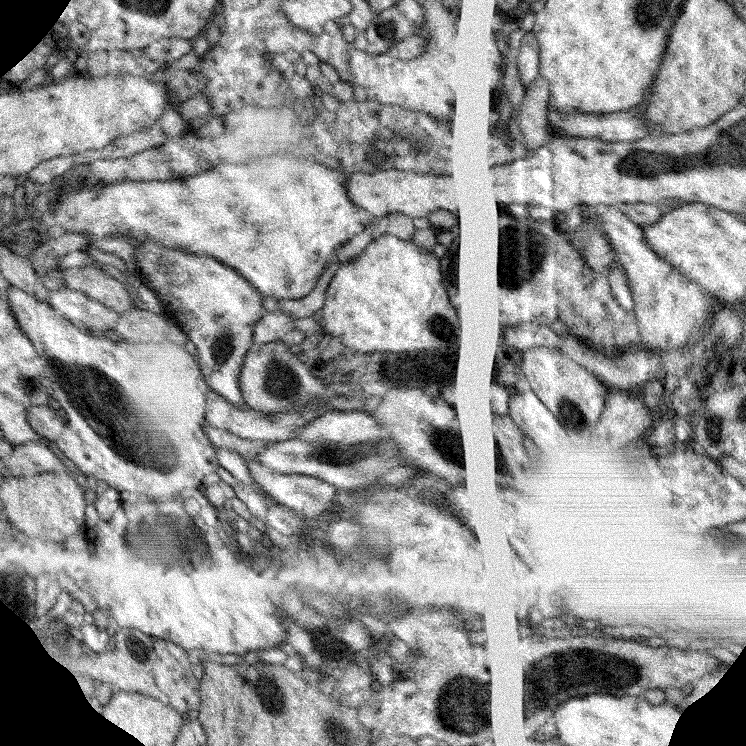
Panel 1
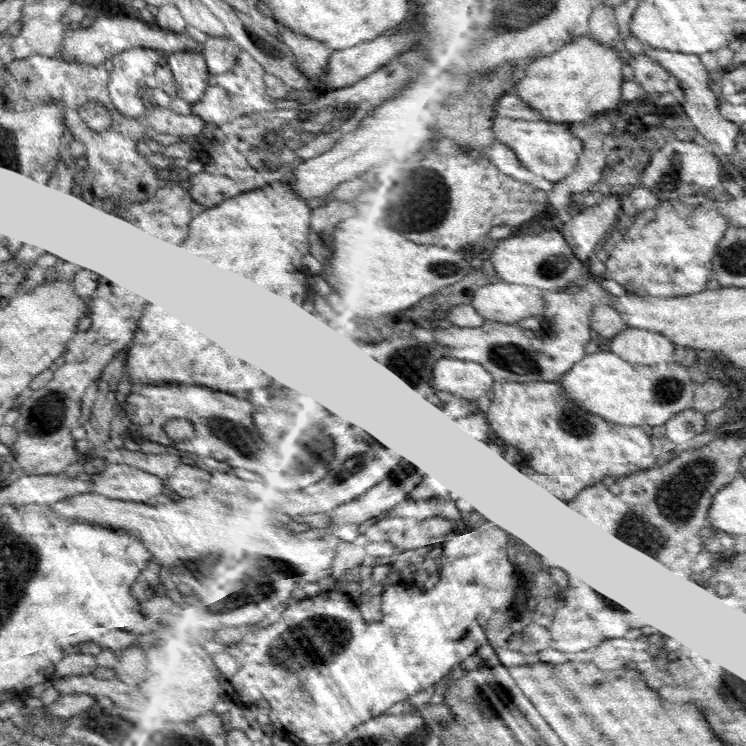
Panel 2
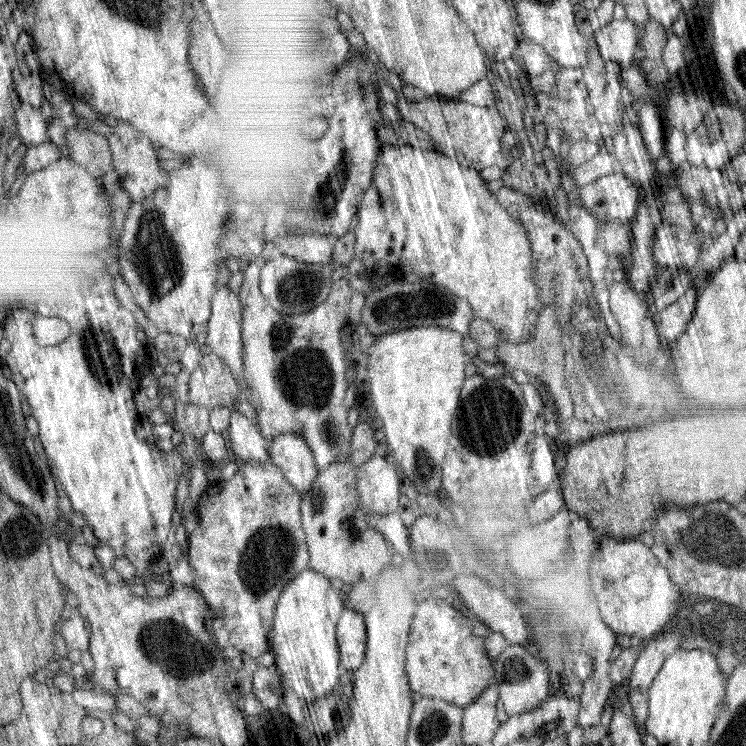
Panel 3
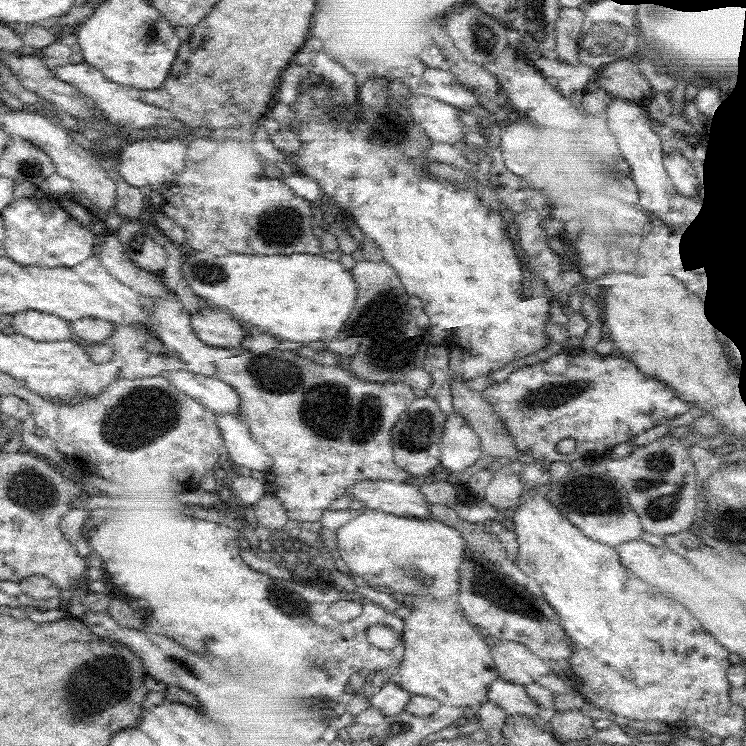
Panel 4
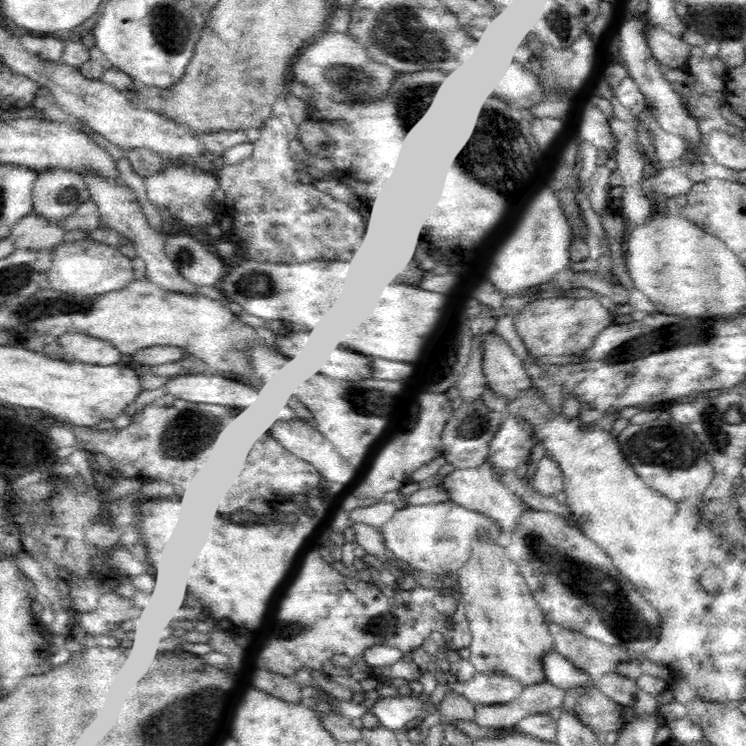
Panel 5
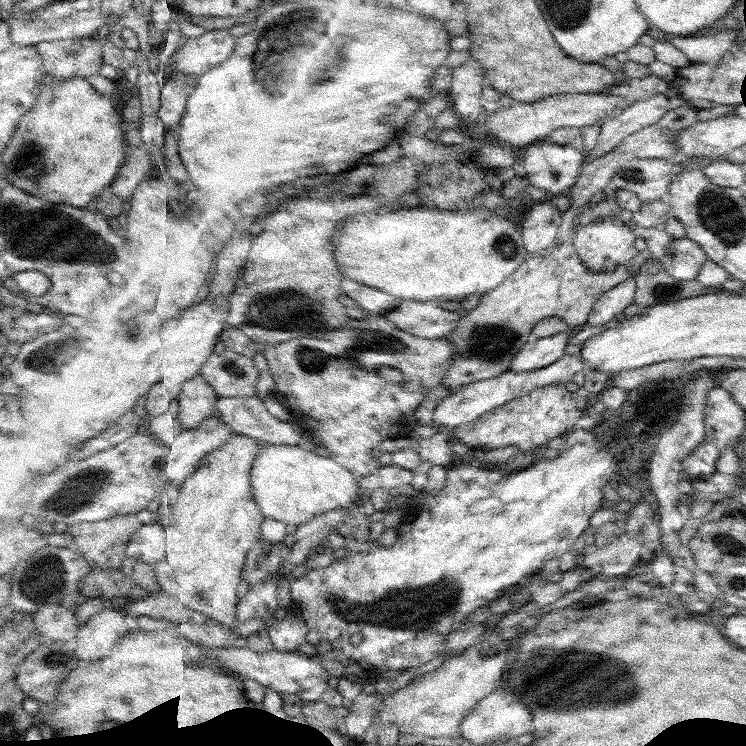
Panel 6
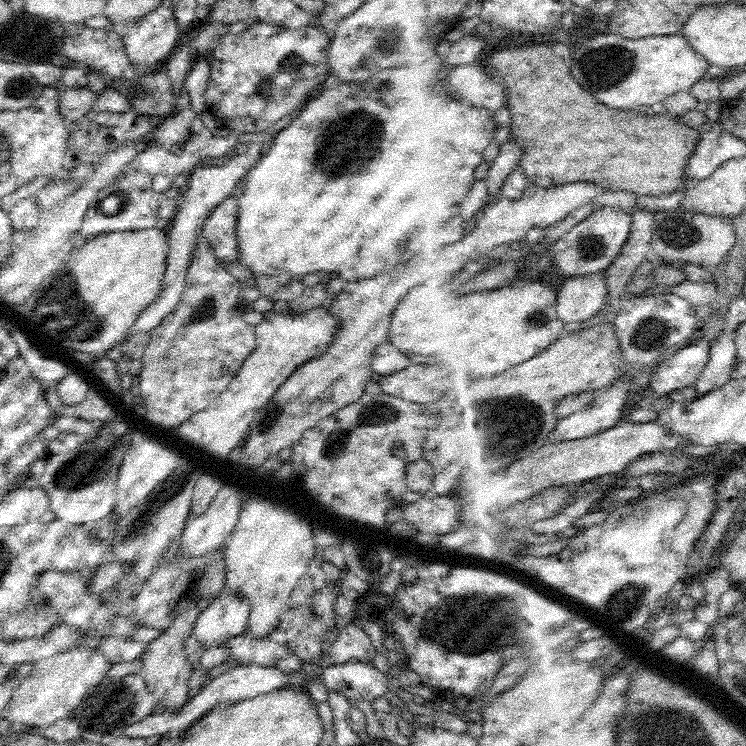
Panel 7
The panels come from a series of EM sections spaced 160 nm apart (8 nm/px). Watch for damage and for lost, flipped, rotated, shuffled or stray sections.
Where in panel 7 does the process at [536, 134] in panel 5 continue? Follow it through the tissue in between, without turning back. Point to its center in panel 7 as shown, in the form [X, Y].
[207, 187]

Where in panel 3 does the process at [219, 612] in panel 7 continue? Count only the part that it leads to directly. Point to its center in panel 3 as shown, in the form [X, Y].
[31, 129]

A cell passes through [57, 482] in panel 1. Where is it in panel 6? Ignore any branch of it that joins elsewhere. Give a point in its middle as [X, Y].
[203, 546]

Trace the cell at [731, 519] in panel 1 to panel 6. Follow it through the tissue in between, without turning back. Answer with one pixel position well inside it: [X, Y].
[605, 244]

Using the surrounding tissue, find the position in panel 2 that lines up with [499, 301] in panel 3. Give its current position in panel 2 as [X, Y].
[310, 191]

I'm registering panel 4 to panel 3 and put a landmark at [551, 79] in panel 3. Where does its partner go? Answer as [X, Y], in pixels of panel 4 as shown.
[628, 210]

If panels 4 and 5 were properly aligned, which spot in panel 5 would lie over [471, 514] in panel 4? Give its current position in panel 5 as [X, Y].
[521, 488]

